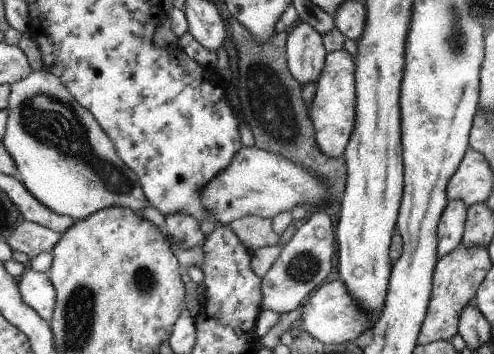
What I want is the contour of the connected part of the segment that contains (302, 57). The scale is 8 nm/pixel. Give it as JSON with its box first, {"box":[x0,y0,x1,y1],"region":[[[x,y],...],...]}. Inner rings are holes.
{"box":[286,21,327,87],"region":[[[300,21],[289,33],[286,43],[287,69],[290,76],[303,87],[311,83],[317,83],[323,72],[327,52],[323,47],[322,36],[320,36],[309,24]]]}

